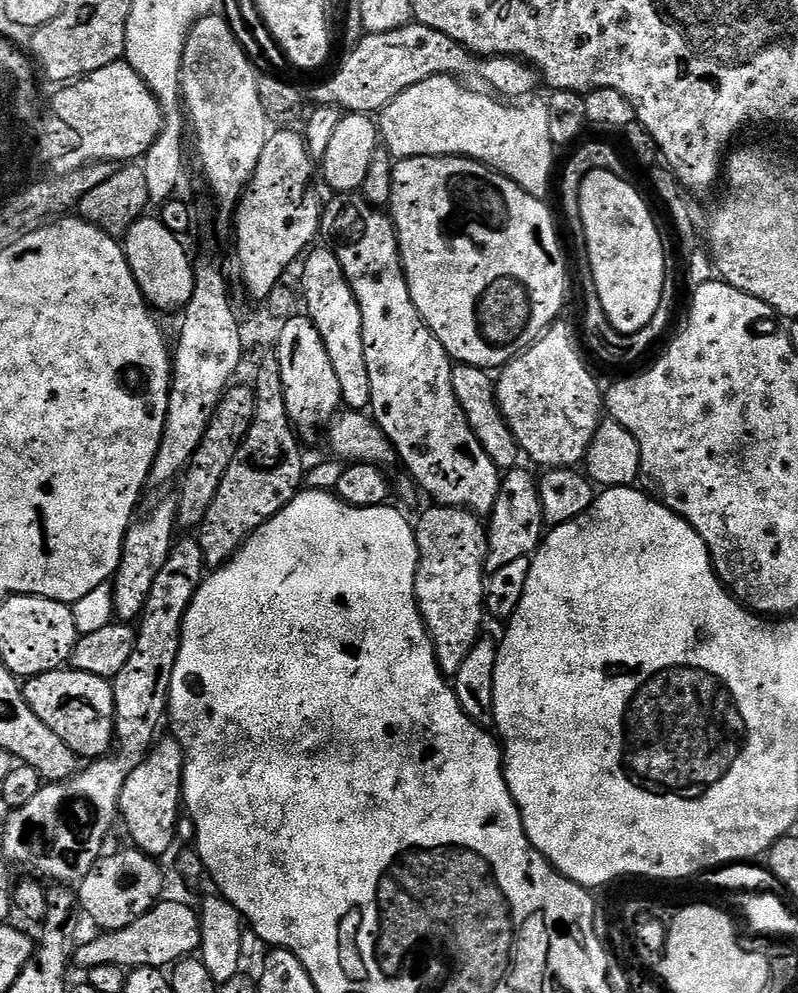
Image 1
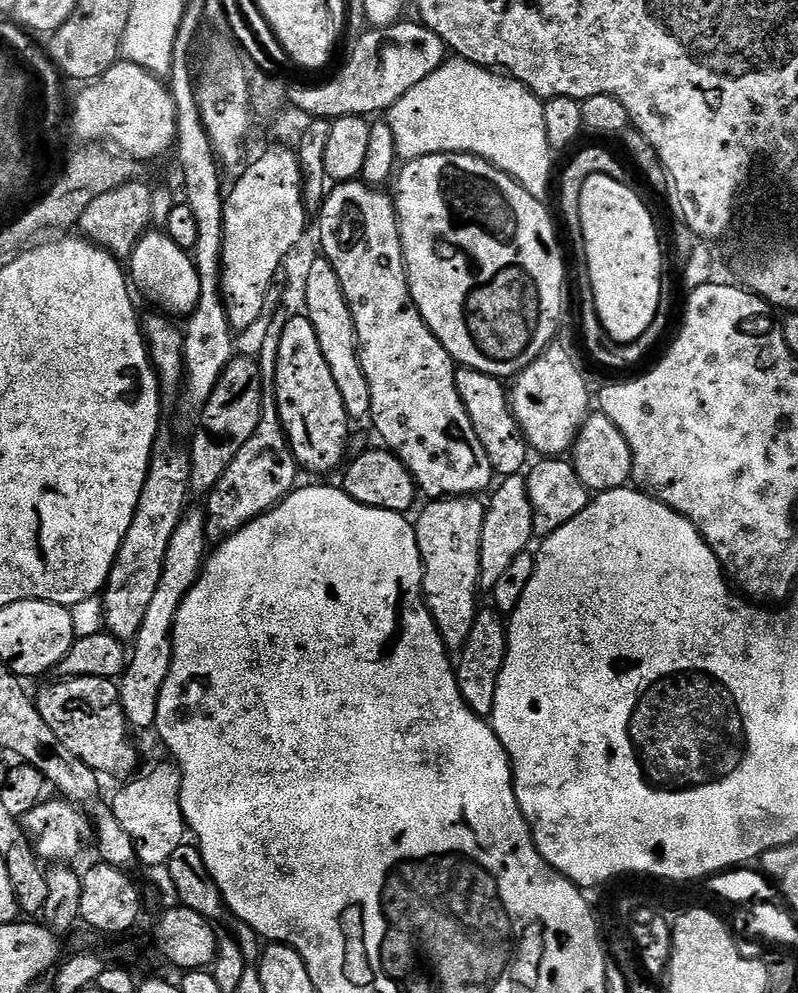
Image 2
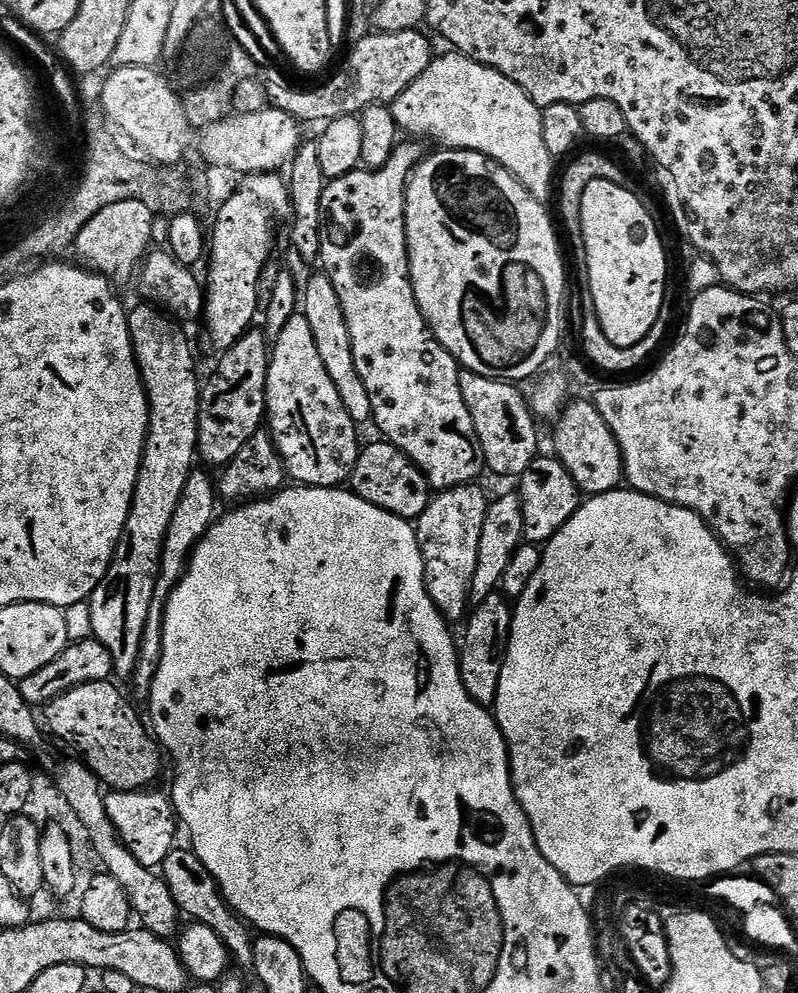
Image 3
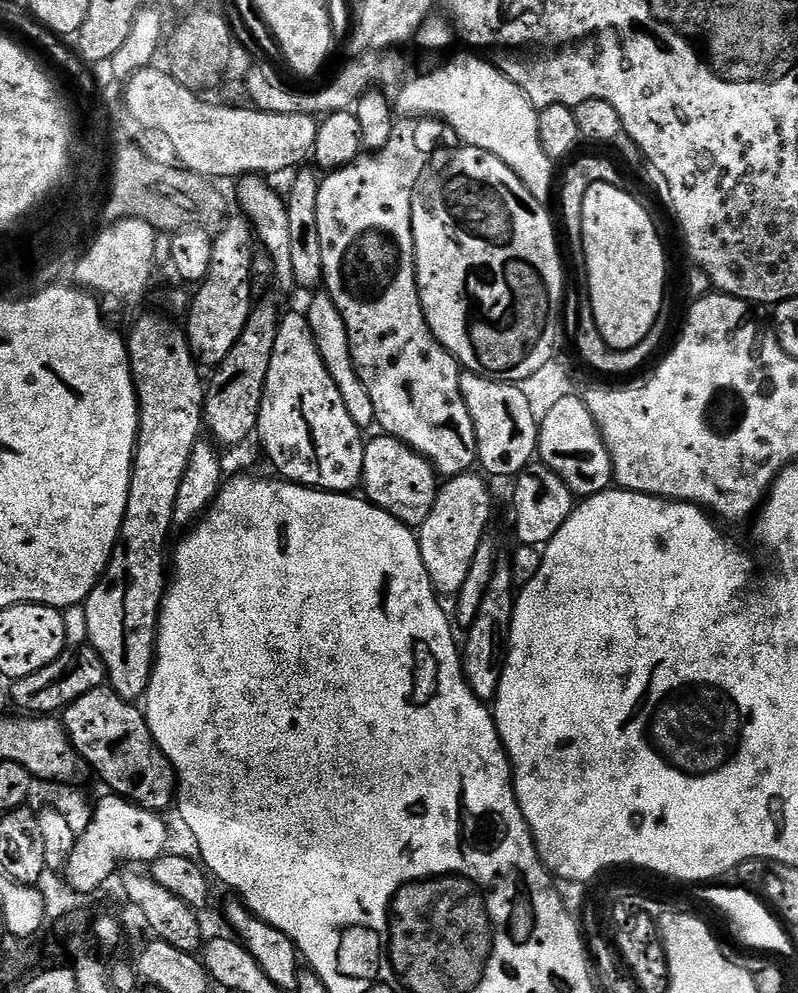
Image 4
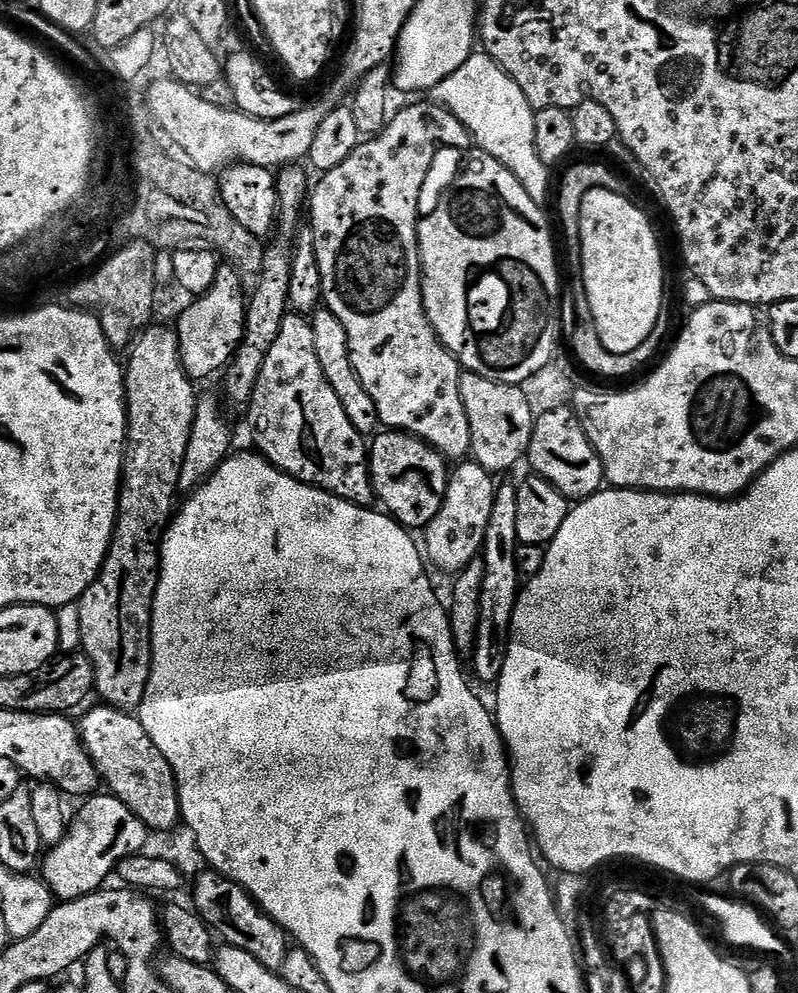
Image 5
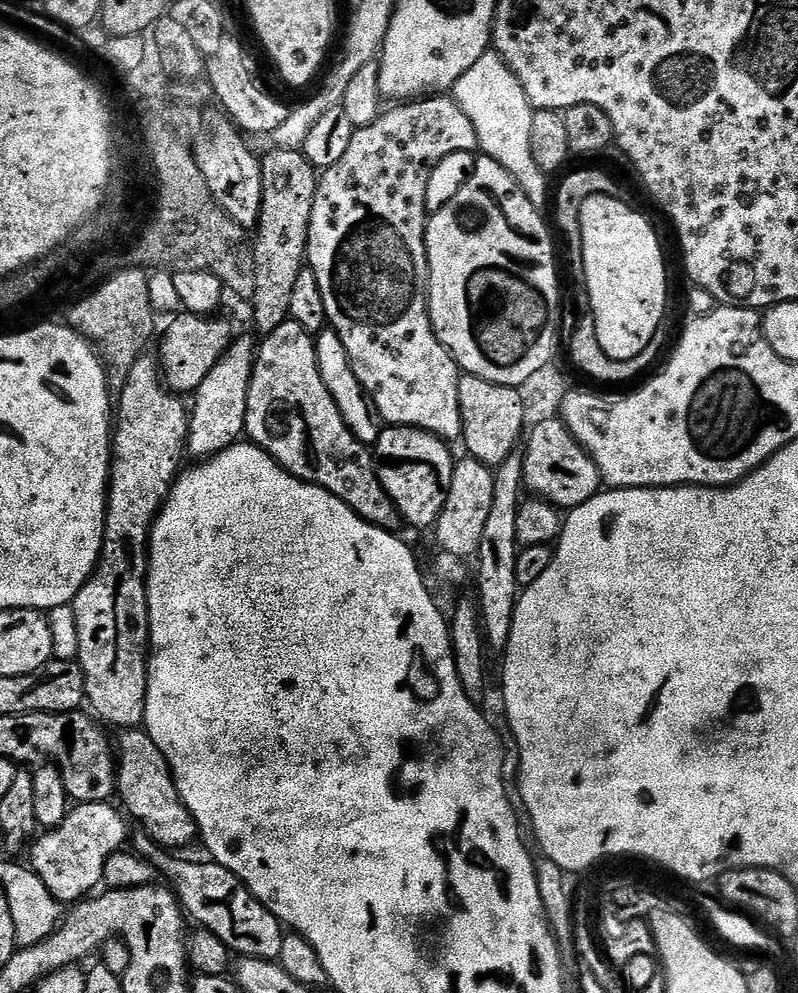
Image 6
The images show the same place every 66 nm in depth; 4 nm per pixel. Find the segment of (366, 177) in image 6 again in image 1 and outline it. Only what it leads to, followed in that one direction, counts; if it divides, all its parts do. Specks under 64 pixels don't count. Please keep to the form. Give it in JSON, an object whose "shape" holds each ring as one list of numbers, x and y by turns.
{"shape":[[336,194,331,197,333,200,323,205,320,217,320,236,323,243,332,249,333,254,338,258,342,270,346,274,346,282,354,290,354,298,362,310,362,346,366,350,366,371,370,373,370,394,372,403,370,405,370,415,375,420,376,425,386,434,386,438,392,444,392,449,396,451,399,463,408,467,407,475,414,481,415,487,420,488,428,496,433,496,435,503,440,506,450,508,467,508,469,512,475,512,481,518,487,518,492,514,492,507,498,498,498,486,500,485,501,469,490,462,490,454,482,450,478,438,470,430,466,422,466,414,462,406,458,406,458,398,454,398,454,386,450,386,450,374,452,373,453,359,448,355,448,351,438,342,434,333,424,325,423,318,418,314,414,302,410,298,408,283,404,277,404,265,400,262,400,243,396,240,396,226,391,219,381,209,372,207,367,200,356,194]]}

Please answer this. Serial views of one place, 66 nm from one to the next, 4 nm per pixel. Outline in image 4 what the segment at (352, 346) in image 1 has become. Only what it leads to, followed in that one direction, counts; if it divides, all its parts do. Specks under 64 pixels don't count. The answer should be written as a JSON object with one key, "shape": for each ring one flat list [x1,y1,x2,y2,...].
{"shape":[[317,291,313,296,316,297,309,302,308,308,306,307,306,315,310,322,310,330,314,334,314,342,318,346,318,354,326,370,330,370,330,378,334,378,334,386,338,386,338,394,342,394,342,402,350,418,354,418,354,426,358,426,361,430,368,430,368,427,376,424,374,402,370,399,370,390,362,386,362,378,358,378,356,373,346,322,338,306,328,297,327,291]]}

